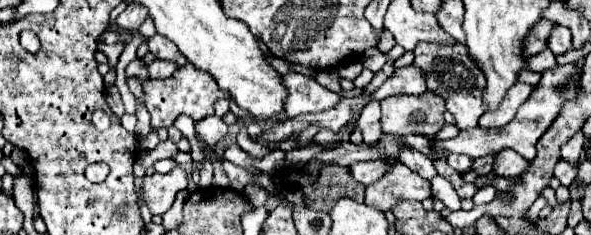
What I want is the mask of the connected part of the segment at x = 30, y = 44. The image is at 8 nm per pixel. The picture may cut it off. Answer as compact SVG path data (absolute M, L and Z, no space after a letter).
M23 31L21 33L21 45L29 51L29 53L37 53L39 51L39 37L33 31Z

